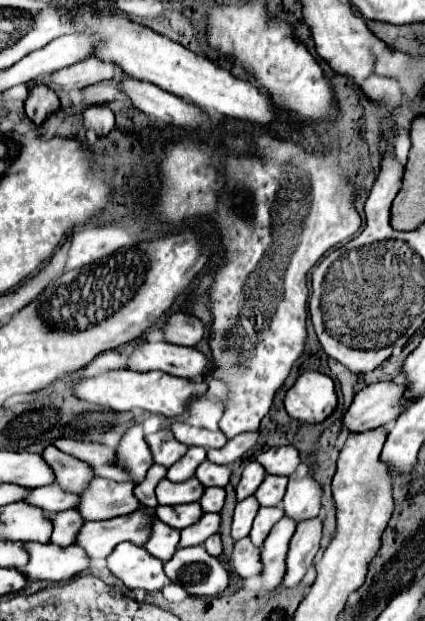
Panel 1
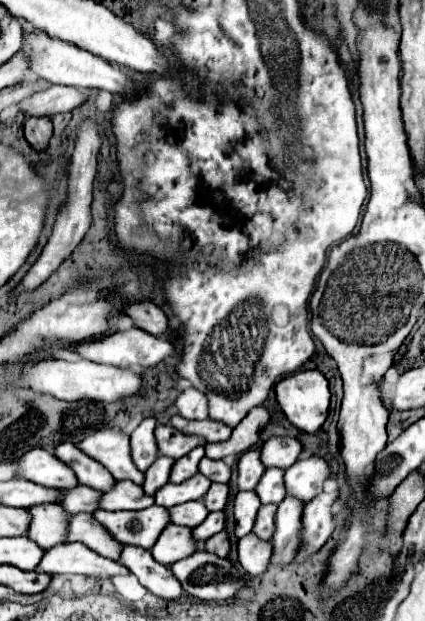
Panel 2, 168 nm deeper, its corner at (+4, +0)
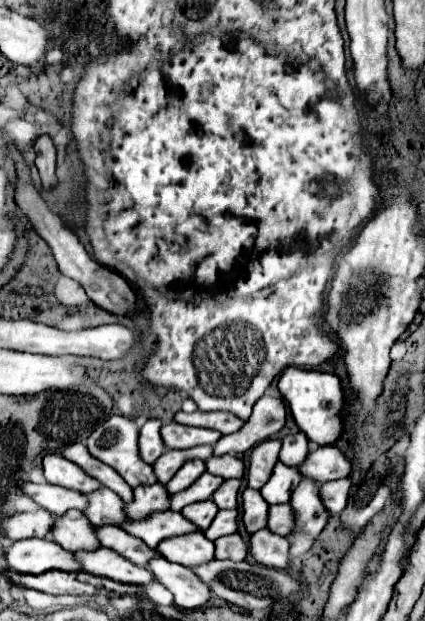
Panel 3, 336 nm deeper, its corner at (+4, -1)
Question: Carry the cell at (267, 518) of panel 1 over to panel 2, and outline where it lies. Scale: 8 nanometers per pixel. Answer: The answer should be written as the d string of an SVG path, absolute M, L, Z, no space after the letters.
M262 505L258 515L256 515L254 529L252 529L254 535L268 541L274 533L274 515L276 515L276 505Z

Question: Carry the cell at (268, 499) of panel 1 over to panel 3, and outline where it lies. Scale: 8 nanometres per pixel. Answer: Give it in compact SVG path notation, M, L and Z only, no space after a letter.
M278 462L266 486L260 490L268 504L284 504L290 500L290 492L300 484L302 476L298 476L296 468L286 468L286 464Z

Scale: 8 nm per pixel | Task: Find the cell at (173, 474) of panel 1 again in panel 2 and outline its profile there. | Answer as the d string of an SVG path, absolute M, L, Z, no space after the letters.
M196 447L188 455L178 459L174 463L172 471L170 471L170 481L172 483L182 483L182 481L190 479L198 471L198 463L200 463L202 457L204 457L204 447Z

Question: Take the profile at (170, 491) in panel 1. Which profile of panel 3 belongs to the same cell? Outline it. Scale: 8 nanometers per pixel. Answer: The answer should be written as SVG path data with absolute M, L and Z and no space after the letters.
M204 472L190 488L186 488L184 492L178 492L178 494L172 494L170 496L172 510L182 510L188 504L194 504L194 502L202 502L202 500L212 498L212 494L222 486L222 482L224 482L224 478L214 476L210 472Z

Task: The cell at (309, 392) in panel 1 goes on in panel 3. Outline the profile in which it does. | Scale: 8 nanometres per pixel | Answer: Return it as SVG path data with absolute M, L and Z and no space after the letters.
M286 368L280 376L278 388L282 392L282 398L288 402L298 428L308 436L308 440L324 446L324 444L334 444L342 436L340 412L344 406L344 392L342 392L340 378L336 374Z

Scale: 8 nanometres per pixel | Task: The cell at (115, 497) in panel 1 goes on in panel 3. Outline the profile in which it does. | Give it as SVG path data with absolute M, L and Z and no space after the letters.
M162 484L134 488L134 502L126 504L126 512L134 520L142 520L154 512L170 510L170 494Z

